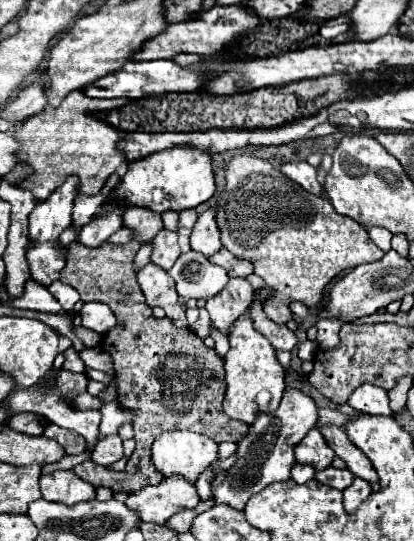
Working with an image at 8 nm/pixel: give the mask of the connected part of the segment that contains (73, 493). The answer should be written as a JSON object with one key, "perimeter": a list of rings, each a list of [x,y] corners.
{"perimeter":[[[55,470],[51,474],[43,474],[39,478],[39,486],[45,500],[67,506],[95,498],[95,488],[81,480],[73,470]]]}

